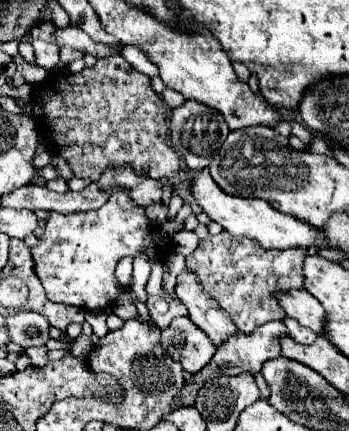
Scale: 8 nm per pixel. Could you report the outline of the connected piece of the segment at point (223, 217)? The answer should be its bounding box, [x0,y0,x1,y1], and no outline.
[190,169,326,249]

